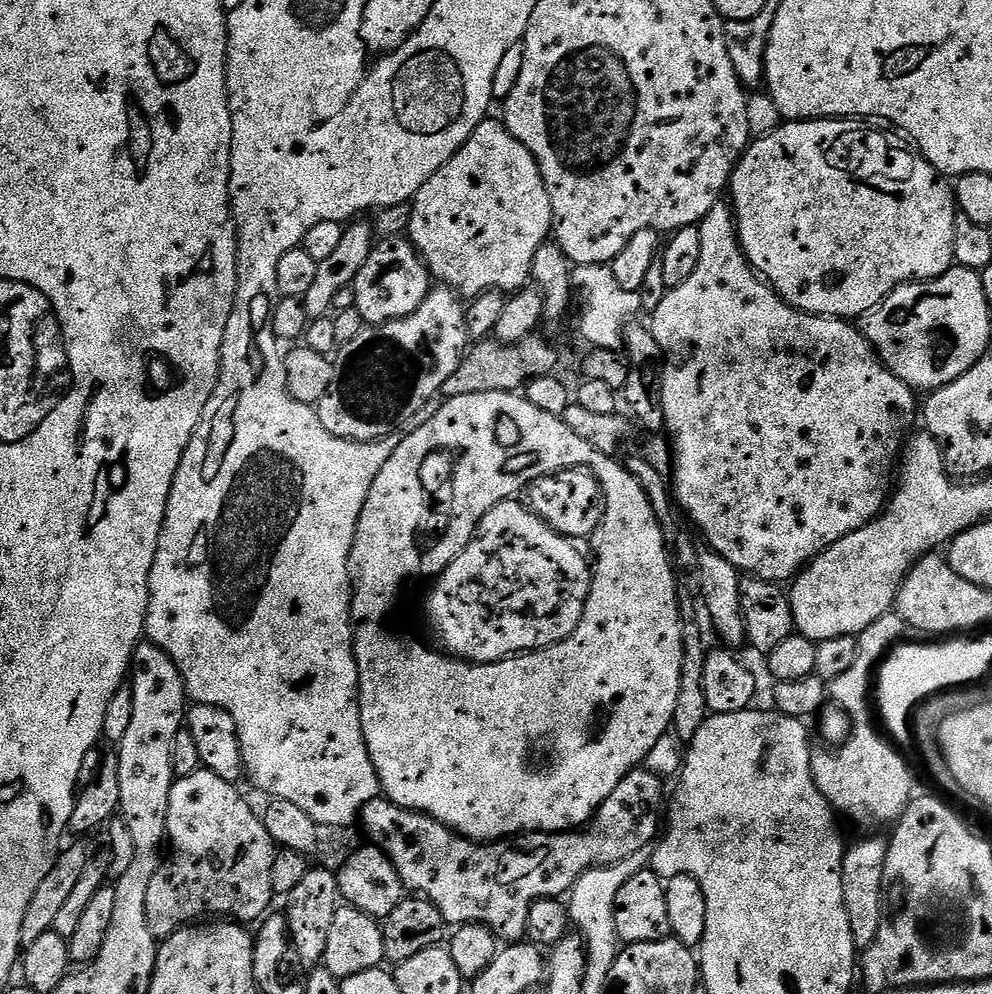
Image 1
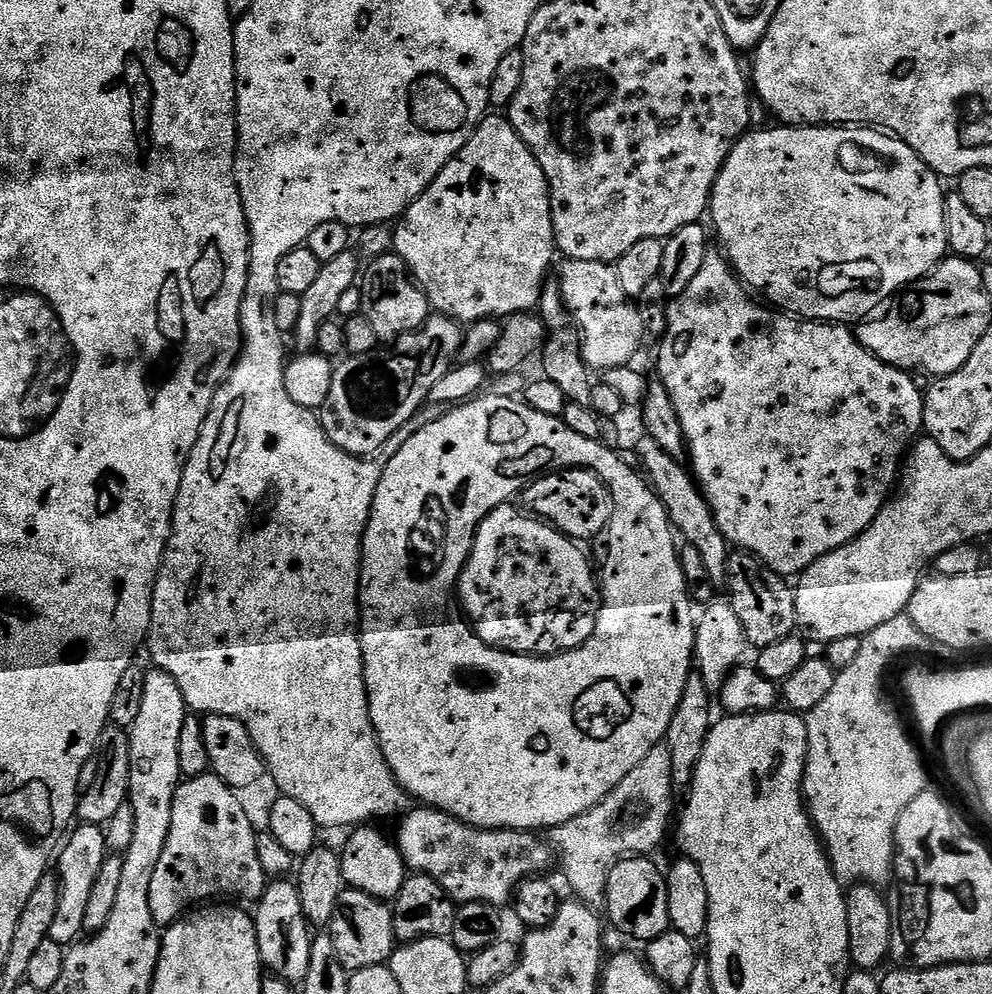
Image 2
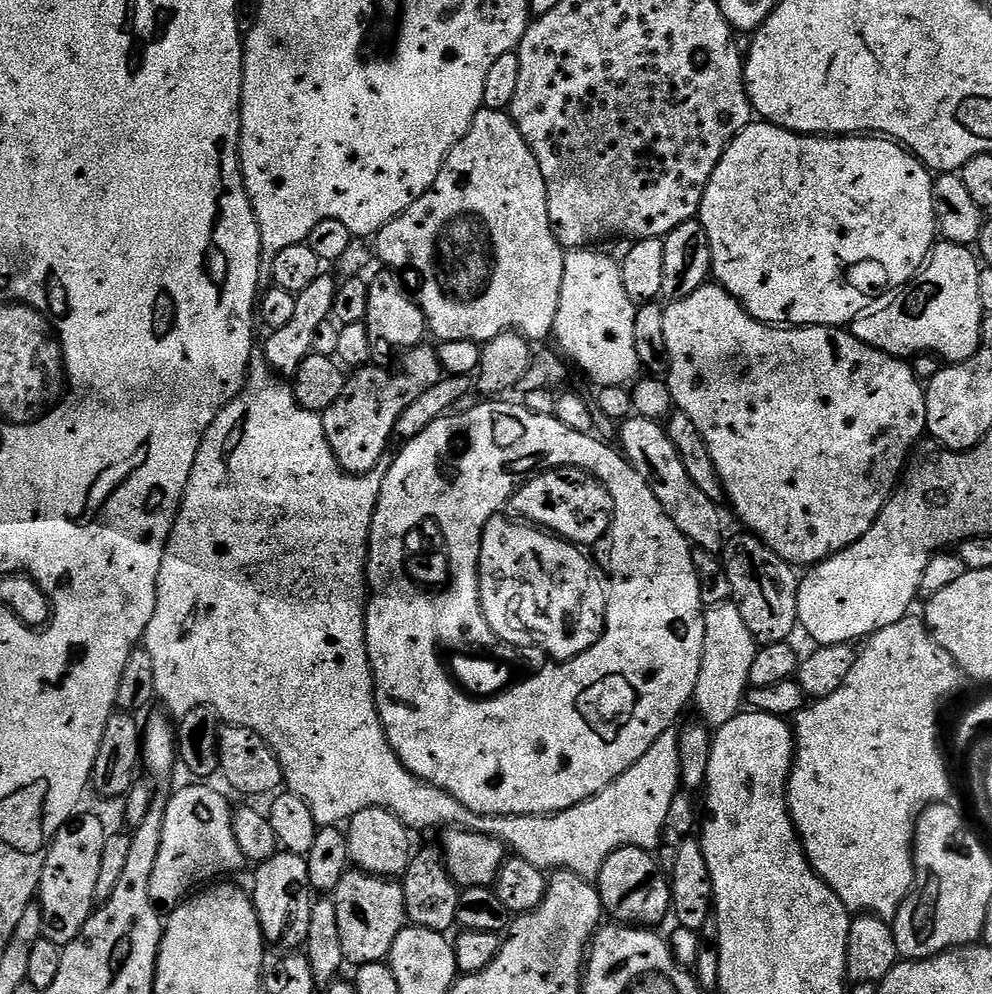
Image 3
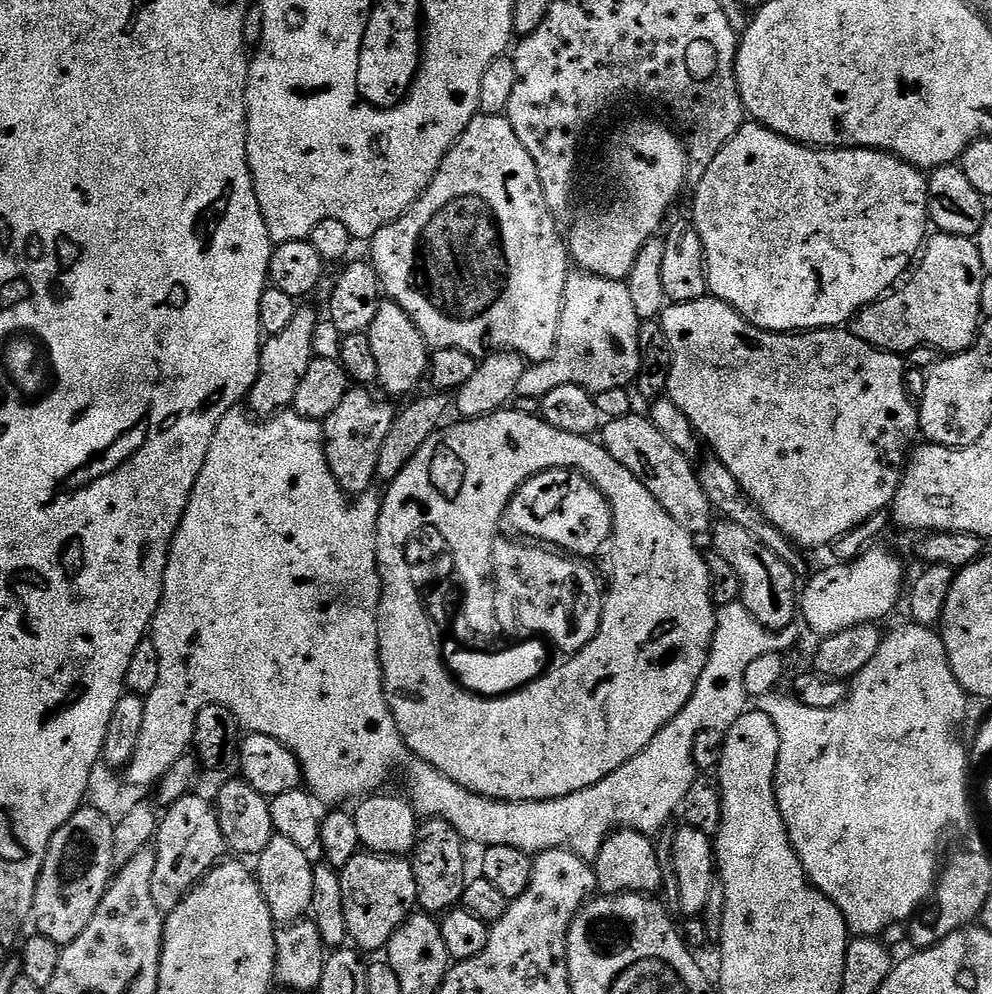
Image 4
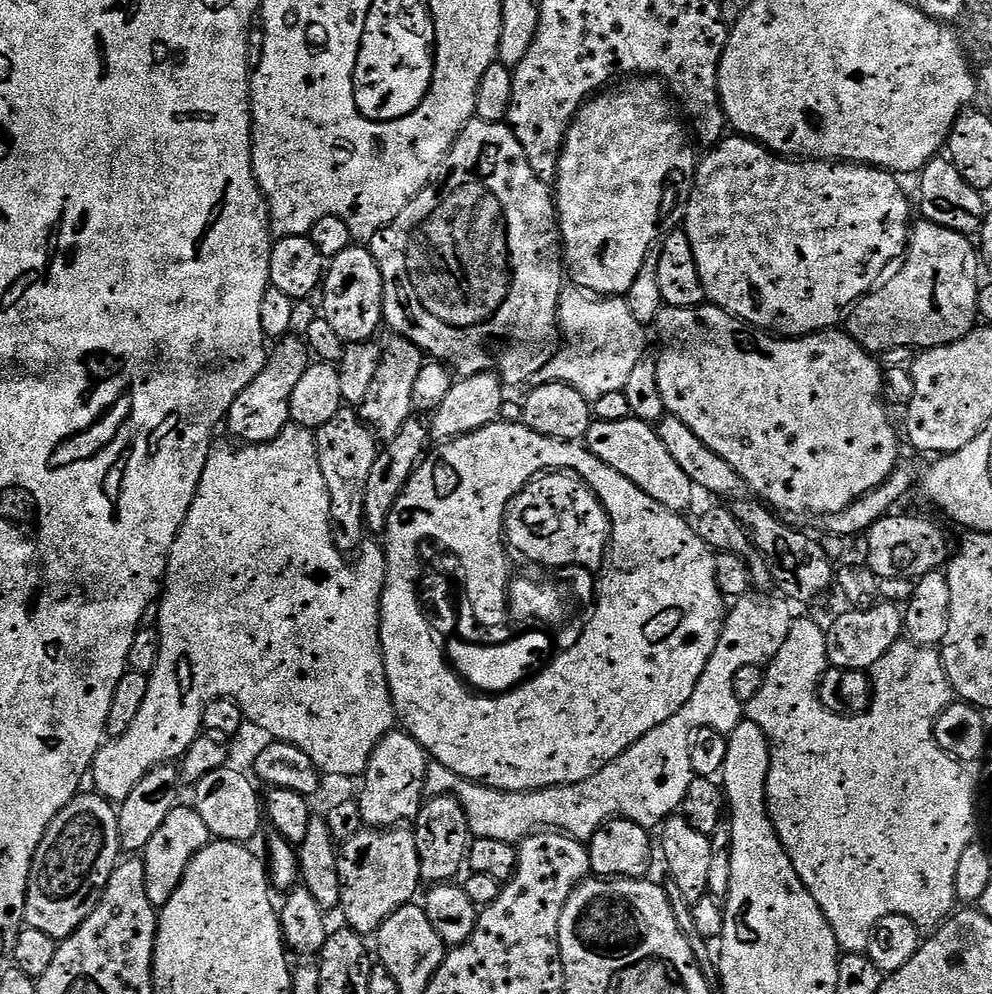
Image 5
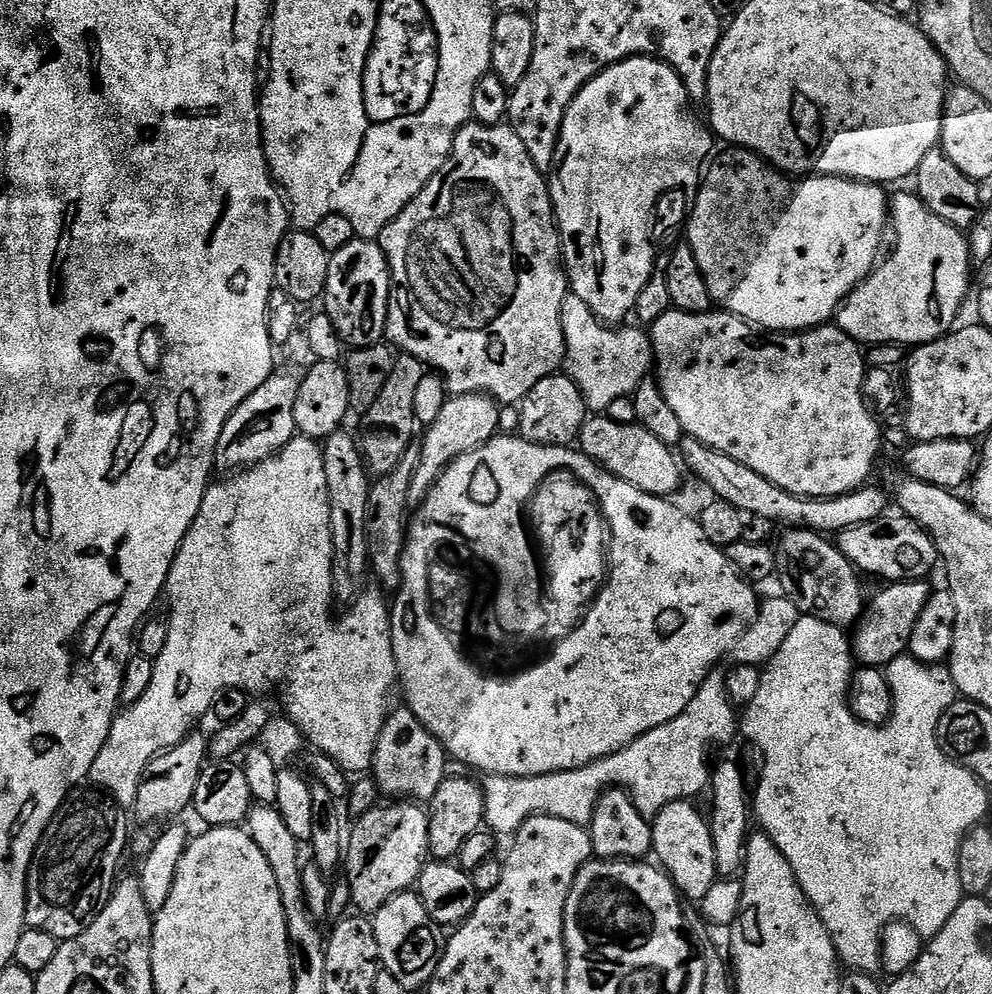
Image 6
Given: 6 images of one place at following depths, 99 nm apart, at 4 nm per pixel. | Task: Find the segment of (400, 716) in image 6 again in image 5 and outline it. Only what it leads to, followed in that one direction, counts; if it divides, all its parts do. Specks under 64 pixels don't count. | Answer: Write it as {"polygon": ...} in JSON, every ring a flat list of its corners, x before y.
{"polygon":[[393,730,382,737,364,771,364,789,358,793,365,825,383,830,415,821,426,799,424,779,429,767,428,753,407,730]]}

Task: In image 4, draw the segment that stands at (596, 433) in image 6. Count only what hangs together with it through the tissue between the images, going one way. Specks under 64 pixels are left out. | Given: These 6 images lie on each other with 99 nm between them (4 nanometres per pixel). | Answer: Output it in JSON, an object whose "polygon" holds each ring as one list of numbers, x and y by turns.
{"polygon":[[633,414,623,416,617,420,607,421,602,428,602,443,604,449,610,453,650,494,654,494,656,501,688,532,707,533,714,523,714,513,706,494,702,494,700,480,696,477,696,468,689,457,683,456,658,430,654,430,651,419,647,415]]}

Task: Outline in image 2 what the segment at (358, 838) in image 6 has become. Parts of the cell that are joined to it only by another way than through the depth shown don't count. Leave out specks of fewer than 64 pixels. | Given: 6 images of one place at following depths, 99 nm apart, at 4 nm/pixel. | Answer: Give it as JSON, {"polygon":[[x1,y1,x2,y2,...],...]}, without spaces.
{"polygon":[[345,887,340,893,338,906,334,906,332,921,326,928,334,942,334,951,338,953,338,962,342,962,350,974,370,966,387,965,398,947,391,907,357,888]]}

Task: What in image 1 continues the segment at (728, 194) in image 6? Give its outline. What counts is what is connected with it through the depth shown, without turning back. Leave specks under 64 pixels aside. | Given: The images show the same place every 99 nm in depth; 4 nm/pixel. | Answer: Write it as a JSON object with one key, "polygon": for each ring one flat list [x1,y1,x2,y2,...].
{"polygon":[[829,118,826,120,793,120,781,123,781,128,773,130,761,140,753,139,744,152,744,157,732,175,730,185,730,207,736,218,736,236,740,239,740,249,749,264,776,293,792,308,809,312,815,316,833,318,857,318,873,311,900,284,933,280,946,274,954,266,954,226,958,209,954,188,936,167,921,156,903,135,883,132,880,128,860,128,856,118]]}

